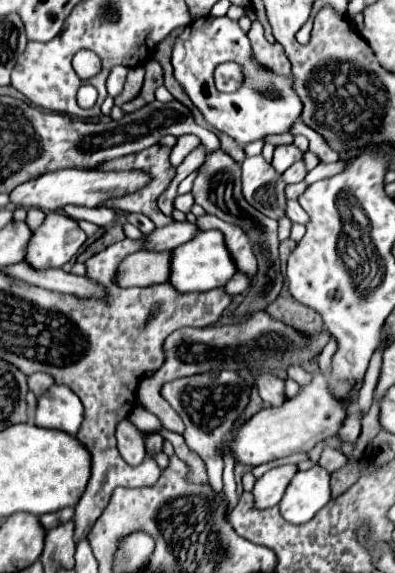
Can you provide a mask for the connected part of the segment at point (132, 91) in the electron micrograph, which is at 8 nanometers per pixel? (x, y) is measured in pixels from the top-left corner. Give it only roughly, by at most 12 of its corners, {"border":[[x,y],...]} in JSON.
{"border":[[144,67],[128,71],[122,93],[114,99],[116,105],[124,105],[134,99],[142,89]]}

